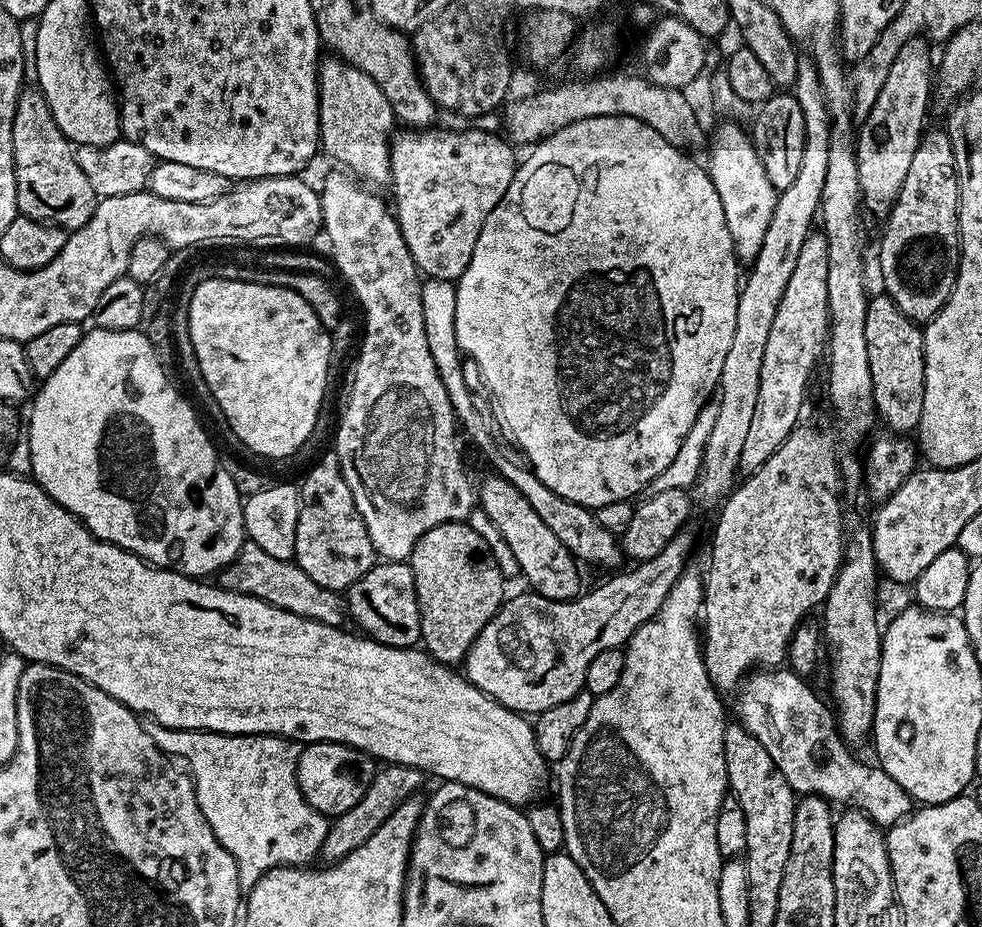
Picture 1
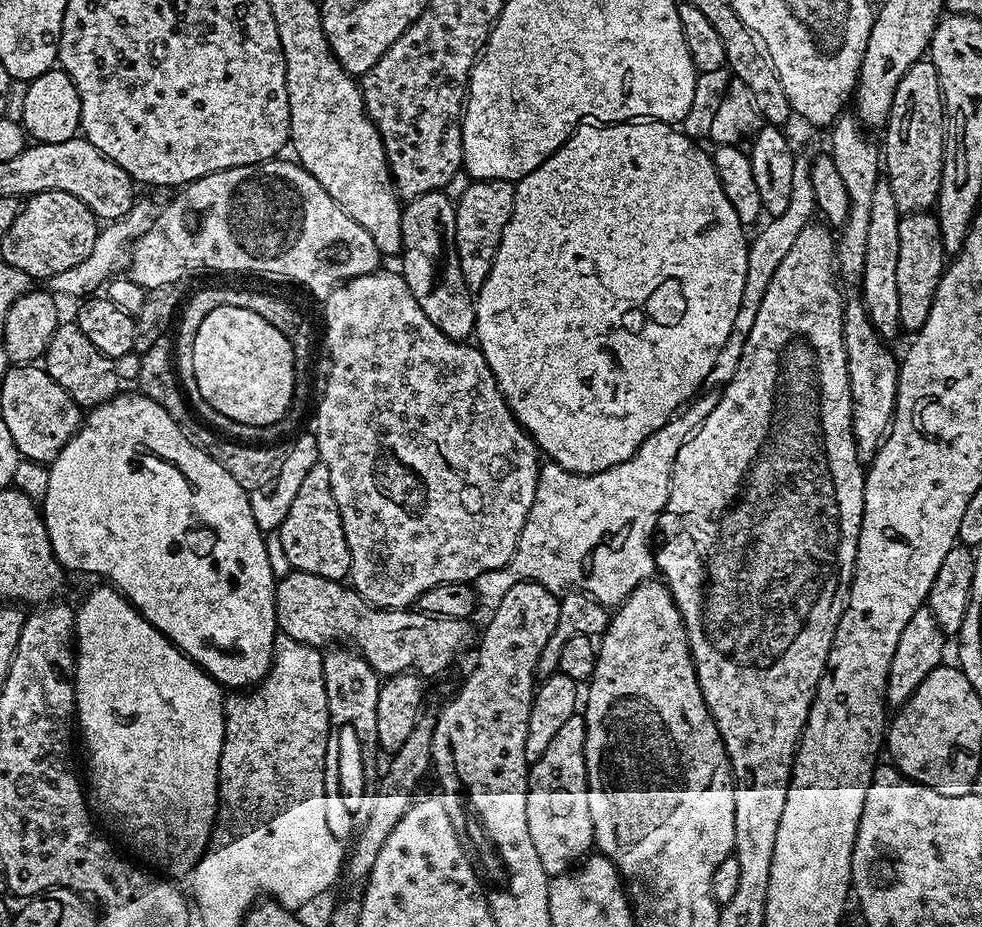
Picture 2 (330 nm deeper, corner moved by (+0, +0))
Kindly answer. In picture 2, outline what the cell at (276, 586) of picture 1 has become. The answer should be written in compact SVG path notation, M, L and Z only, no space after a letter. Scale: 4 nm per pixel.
M295 570L287 576L279 577L276 582L277 629L283 635L321 650L329 646L351 646L381 678L400 676L403 672L413 672L421 678L436 676L439 672L446 671L471 644L473 647L477 639L477 629L475 632L468 620L431 616L407 608L375 608L373 604L367 604L355 588L343 588L344 586L338 580L318 578L318 574L306 574Z

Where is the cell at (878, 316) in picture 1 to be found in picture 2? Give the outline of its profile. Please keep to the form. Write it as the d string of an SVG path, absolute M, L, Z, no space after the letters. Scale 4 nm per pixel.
M931 211L901 215L898 226L898 318L905 333L919 332L926 322L945 267L946 253L939 219Z

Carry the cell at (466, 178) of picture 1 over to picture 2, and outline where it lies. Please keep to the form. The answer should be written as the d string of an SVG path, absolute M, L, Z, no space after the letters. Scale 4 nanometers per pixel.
M472 180L469 185L460 200L458 196L455 201L456 249L458 266L462 266L462 278L466 278L466 286L479 290L490 275L490 266L494 266L494 254L498 254L502 230L506 230L506 222L510 222L516 185L510 180Z

